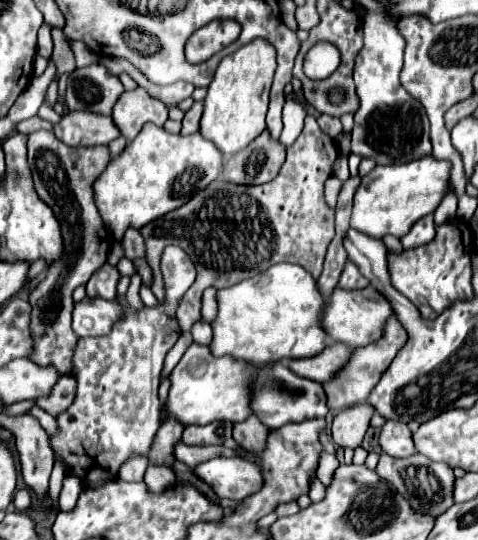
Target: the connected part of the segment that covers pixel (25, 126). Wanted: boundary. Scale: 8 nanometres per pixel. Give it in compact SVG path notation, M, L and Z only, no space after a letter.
M35 115L35 117L27 119L27 121L21 121L21 123L17 125L17 131L29 135L29 133L33 133L33 131L37 131L37 129L51 129L51 127L53 127L51 121L45 121L45 119L41 119L39 115Z

